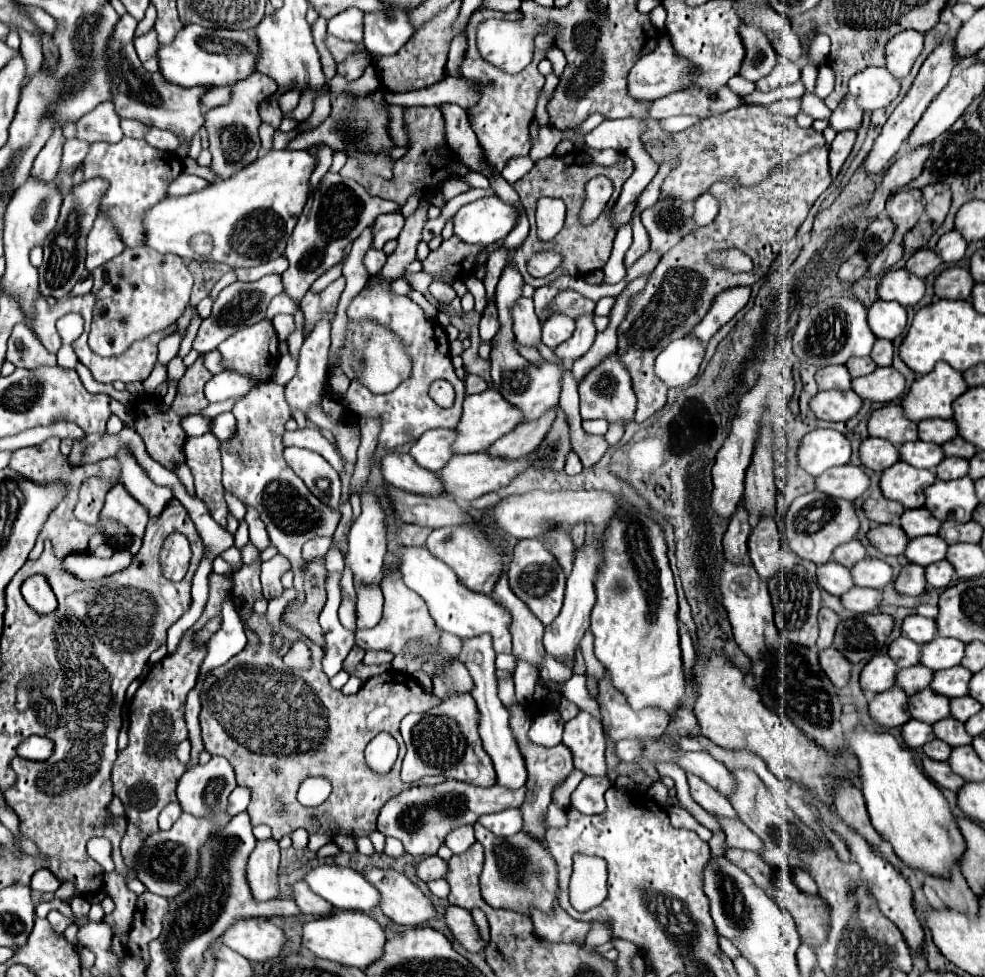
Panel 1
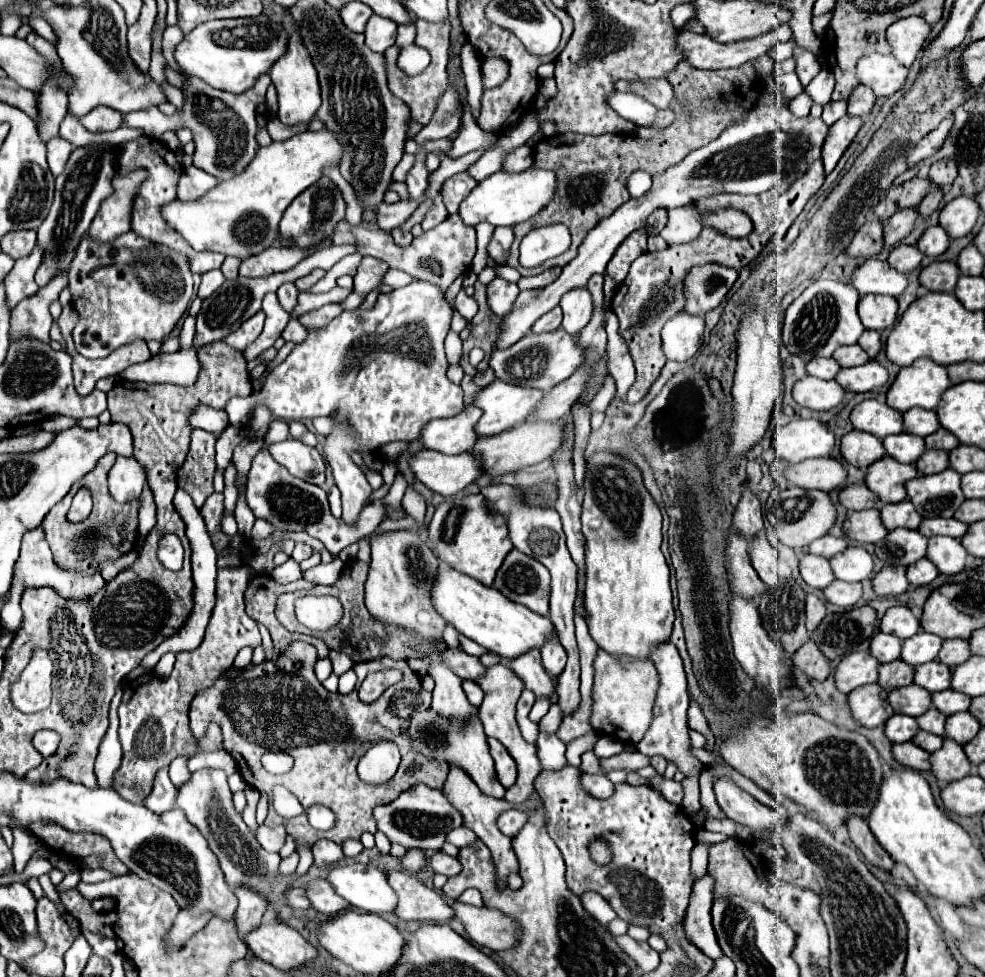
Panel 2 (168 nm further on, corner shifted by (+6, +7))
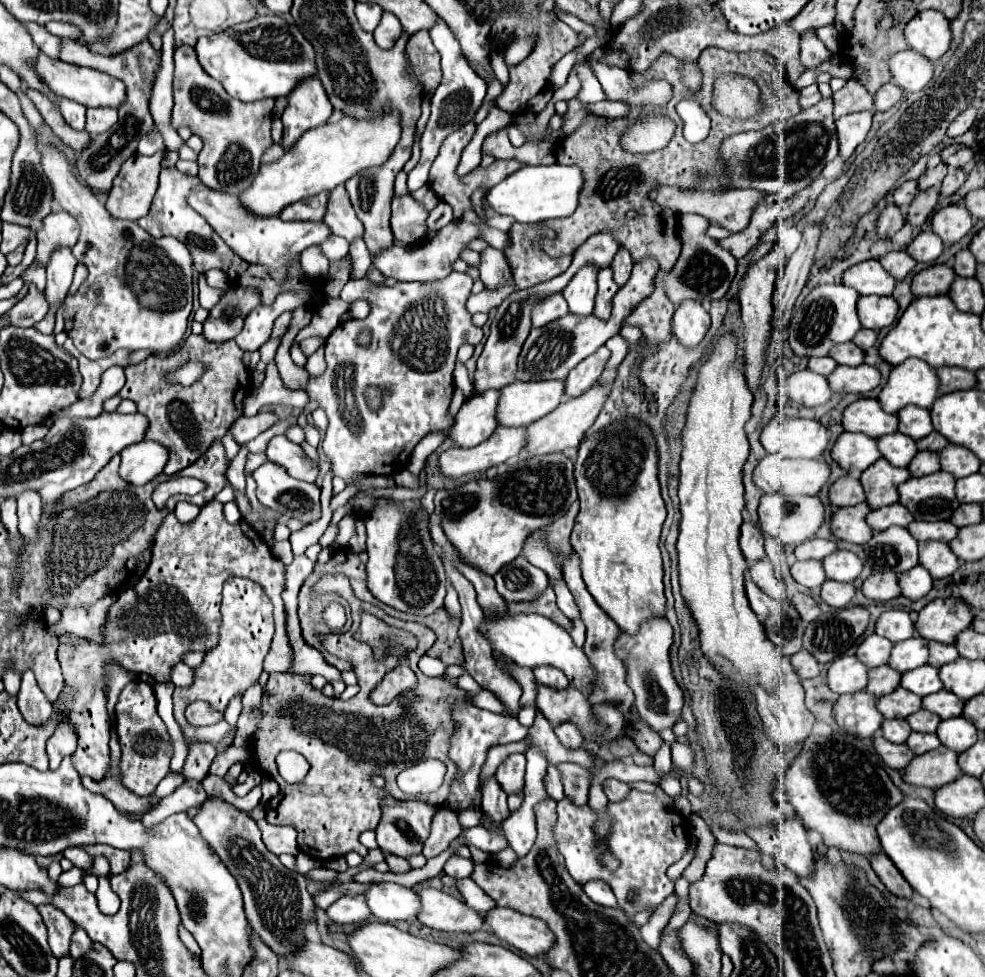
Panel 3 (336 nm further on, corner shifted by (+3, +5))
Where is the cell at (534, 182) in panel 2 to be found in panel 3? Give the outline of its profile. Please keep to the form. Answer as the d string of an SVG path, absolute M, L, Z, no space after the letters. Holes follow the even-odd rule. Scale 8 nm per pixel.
M523 166L523 170L507 176L503 182L487 192L487 206L491 212L513 216L517 222L535 224L551 218L571 216L579 206L581 188L583 172L577 166Z

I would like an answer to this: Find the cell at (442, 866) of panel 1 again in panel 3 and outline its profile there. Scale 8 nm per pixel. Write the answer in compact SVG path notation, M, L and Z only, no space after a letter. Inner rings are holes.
M451 856L445 864L445 874L451 878L467 878L473 874L473 860L467 860L461 856Z

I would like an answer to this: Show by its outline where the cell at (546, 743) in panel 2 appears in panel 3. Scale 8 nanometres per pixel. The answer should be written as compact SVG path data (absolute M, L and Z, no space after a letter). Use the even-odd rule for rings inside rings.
M551 764L547 768L547 776L545 776L545 788L547 788L547 794L553 798L553 800L563 800L565 794L563 794L563 784L561 784L561 774L557 770L555 764Z

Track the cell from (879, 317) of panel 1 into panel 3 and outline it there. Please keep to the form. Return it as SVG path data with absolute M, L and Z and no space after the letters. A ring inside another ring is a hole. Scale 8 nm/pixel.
M861 296L857 302L857 314L863 328L881 330L895 322L897 302L891 296Z

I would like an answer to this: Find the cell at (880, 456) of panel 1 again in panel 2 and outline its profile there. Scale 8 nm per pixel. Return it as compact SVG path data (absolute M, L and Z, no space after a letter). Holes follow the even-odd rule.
M852 430L850 434L846 434L842 438L842 456L846 458L846 462L858 466L858 468L866 468L870 464L874 464L876 460L880 460L886 454L882 440L878 440L876 436L862 432L862 430Z

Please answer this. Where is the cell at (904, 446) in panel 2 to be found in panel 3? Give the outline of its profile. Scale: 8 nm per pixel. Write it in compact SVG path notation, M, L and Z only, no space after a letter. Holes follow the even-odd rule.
M895 432L895 434L887 434L883 438L877 440L877 446L879 446L879 452L881 456L891 462L893 466L909 466L909 462L913 460L913 456L917 454L917 444L913 438L907 438L905 434L901 432Z

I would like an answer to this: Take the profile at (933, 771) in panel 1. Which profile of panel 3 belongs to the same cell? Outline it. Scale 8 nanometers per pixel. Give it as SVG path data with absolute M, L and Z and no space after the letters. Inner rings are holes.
M873 738L873 748L883 758L883 762L895 770L905 768L907 762L911 762L911 758L915 756L905 744L893 744L885 738Z

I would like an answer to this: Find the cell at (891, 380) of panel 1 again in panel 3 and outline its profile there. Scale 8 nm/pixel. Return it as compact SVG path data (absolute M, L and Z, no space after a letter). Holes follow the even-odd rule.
M859 364L853 368L851 366L837 366L827 376L827 380L829 380L829 386L833 392L863 394L863 392L869 392L869 390L879 386L881 374L877 368L867 366L867 364Z

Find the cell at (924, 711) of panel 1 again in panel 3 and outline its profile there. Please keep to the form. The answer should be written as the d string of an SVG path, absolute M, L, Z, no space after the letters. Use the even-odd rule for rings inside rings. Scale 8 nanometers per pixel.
M897 688L893 690L893 694L887 694L877 700L877 710L883 714L883 718L907 718L919 708L921 698L913 692L907 692L905 688Z

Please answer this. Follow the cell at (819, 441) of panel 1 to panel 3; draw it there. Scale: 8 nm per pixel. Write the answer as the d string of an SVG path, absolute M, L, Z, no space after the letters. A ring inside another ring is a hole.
M775 414L773 420L769 420L761 430L759 440L767 452L781 454L783 458L819 458L829 442L829 434L827 434L827 428L817 420L787 418L787 416Z

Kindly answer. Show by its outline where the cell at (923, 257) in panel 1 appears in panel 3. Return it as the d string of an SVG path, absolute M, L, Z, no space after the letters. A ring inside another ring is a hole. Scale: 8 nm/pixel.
M889 252L889 254L881 256L879 262L897 280L903 280L913 270L913 266L917 264L907 252Z

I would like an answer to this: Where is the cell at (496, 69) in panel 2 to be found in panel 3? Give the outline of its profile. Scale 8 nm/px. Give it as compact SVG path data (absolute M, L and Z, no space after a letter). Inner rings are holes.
M527 36L527 38L521 38L517 44L513 42L513 46L507 46L505 48L505 62L507 66L513 66L513 64L519 64L535 46L535 36Z

